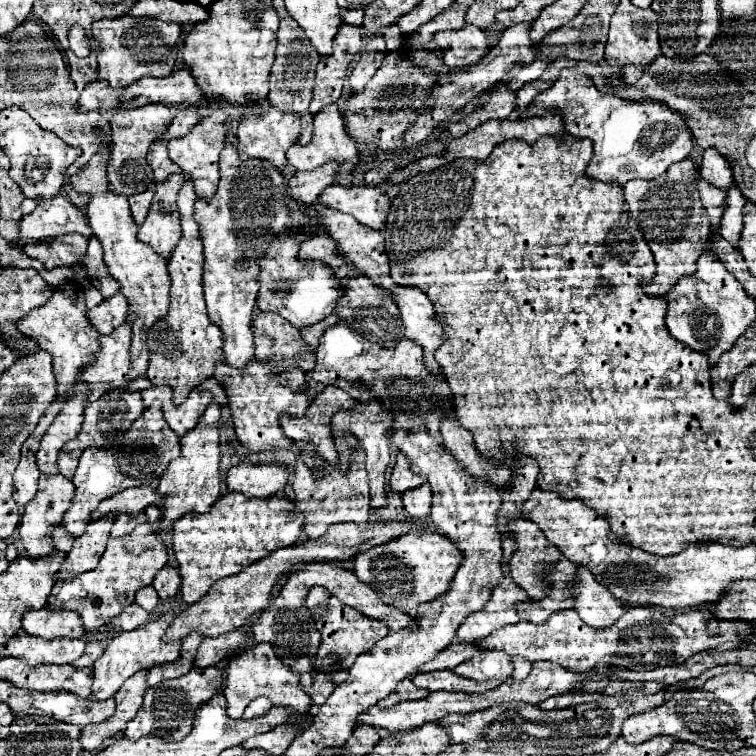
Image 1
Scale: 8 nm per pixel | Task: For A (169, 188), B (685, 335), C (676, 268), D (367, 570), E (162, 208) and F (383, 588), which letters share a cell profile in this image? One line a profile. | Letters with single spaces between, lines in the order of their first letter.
A E
B
C
D F

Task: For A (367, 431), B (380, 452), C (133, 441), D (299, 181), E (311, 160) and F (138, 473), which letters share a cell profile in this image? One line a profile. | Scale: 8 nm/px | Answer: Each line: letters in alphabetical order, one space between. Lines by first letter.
A B
C F
D
E

